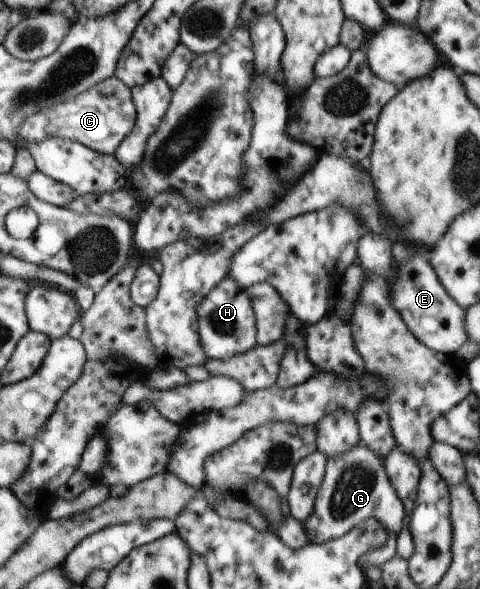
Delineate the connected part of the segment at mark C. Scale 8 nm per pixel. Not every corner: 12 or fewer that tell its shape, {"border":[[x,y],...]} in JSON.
{"border":[[116,75],[23,120],[19,146],[51,138],[113,156],[131,131]]}

